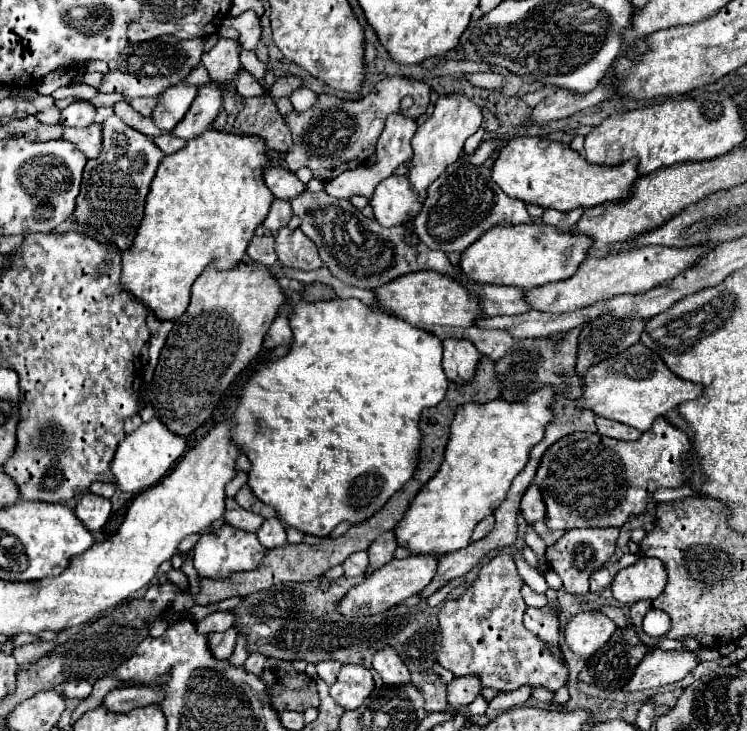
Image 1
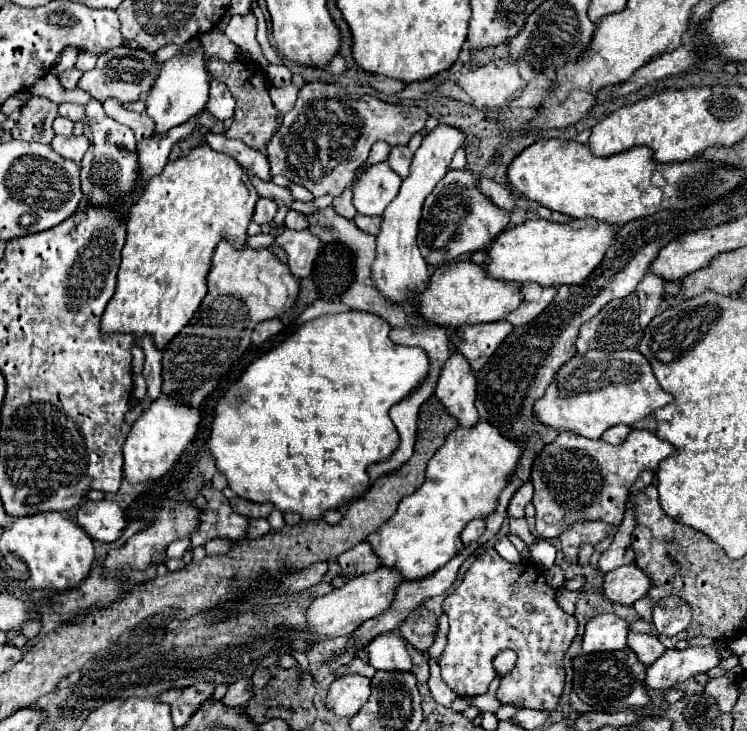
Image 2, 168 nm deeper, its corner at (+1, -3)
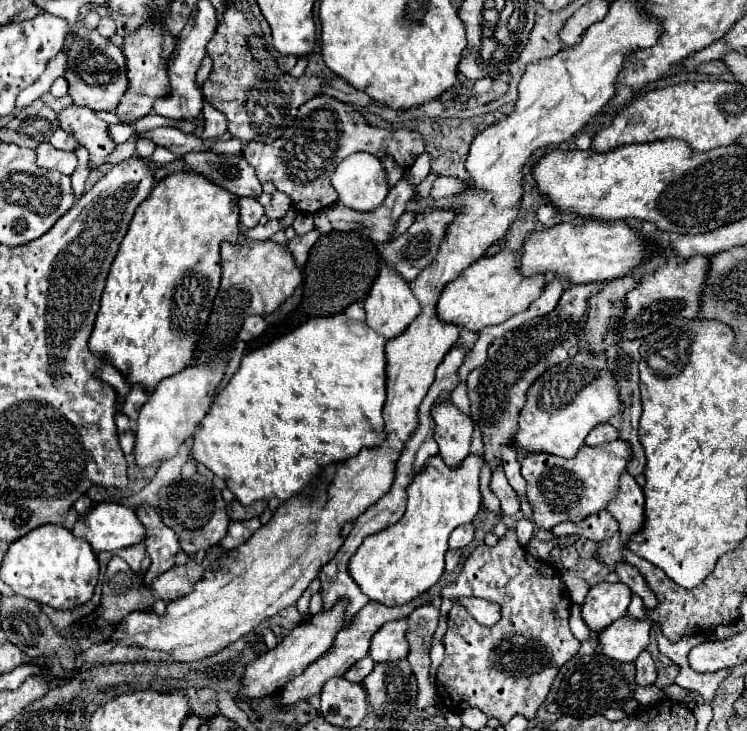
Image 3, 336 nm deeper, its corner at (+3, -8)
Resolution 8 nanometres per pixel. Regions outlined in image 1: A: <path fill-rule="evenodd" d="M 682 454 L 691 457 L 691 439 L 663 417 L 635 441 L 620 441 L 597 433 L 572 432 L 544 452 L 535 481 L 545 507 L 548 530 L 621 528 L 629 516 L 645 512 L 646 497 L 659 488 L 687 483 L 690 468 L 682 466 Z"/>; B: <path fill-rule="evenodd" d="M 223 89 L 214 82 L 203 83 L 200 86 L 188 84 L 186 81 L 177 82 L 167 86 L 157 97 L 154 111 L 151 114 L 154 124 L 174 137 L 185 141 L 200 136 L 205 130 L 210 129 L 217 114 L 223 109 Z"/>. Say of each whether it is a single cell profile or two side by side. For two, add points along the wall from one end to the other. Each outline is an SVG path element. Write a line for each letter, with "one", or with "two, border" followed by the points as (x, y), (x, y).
A: one
B: two, border (199, 86), (193, 102), (169, 133)

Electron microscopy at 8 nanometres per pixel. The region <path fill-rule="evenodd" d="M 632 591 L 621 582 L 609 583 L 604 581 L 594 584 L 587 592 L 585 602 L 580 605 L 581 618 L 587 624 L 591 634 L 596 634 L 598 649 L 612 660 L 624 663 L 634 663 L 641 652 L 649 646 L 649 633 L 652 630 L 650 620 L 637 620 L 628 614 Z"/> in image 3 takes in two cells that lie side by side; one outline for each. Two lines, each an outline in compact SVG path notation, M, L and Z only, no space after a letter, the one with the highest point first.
M604 581L590 587L585 602L580 605L580 617L590 633L597 636L612 622L628 615L631 595L631 589L621 582L608 584Z
M625 615L597 635L598 649L612 660L634 663L650 644L651 627L650 620L637 620Z

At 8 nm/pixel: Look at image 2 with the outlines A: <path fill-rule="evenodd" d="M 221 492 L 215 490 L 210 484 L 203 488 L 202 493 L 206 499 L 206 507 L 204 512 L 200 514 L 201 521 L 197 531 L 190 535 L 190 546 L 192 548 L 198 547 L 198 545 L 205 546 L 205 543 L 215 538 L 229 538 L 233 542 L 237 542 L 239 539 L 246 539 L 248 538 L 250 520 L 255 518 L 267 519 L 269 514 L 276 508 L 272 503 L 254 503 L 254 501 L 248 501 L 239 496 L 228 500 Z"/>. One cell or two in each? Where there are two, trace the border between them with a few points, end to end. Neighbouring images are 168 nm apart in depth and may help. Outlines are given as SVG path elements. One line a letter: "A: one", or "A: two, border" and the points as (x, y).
A: two, border (230, 500), (229, 505), (234, 511), (250, 519)

